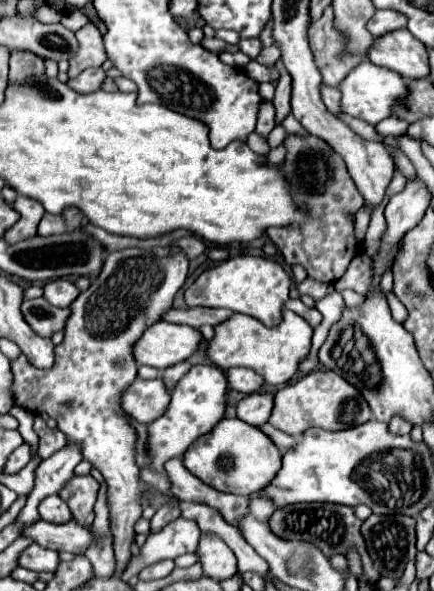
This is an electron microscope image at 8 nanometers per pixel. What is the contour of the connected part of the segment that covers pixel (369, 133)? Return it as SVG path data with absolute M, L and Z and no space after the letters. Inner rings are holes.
M337 115L339 119L343 119L357 135L361 135L361 137L367 137L367 141L377 141L377 143L381 143L381 145L385 145L383 143L383 135L379 135L377 131L375 131L375 127L373 125L369 125L369 123L365 123L365 121L361 121L361 119L355 119L355 117L349 117L349 115Z

